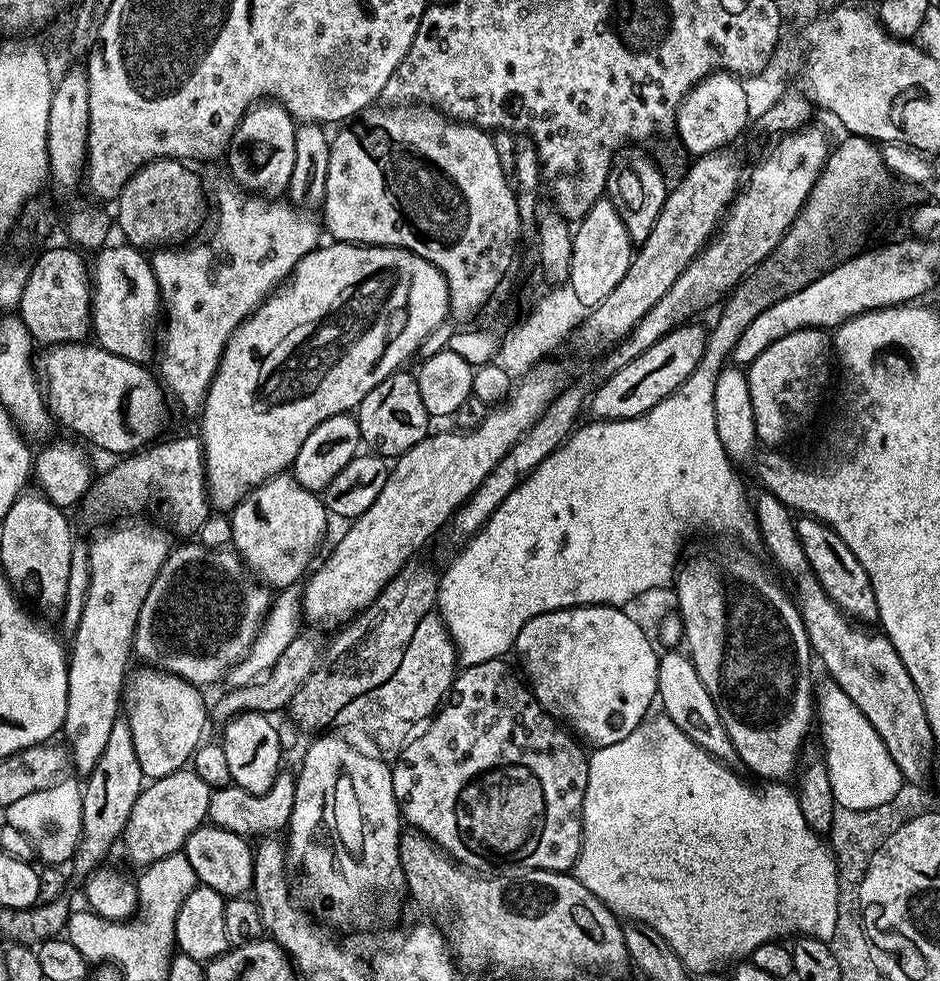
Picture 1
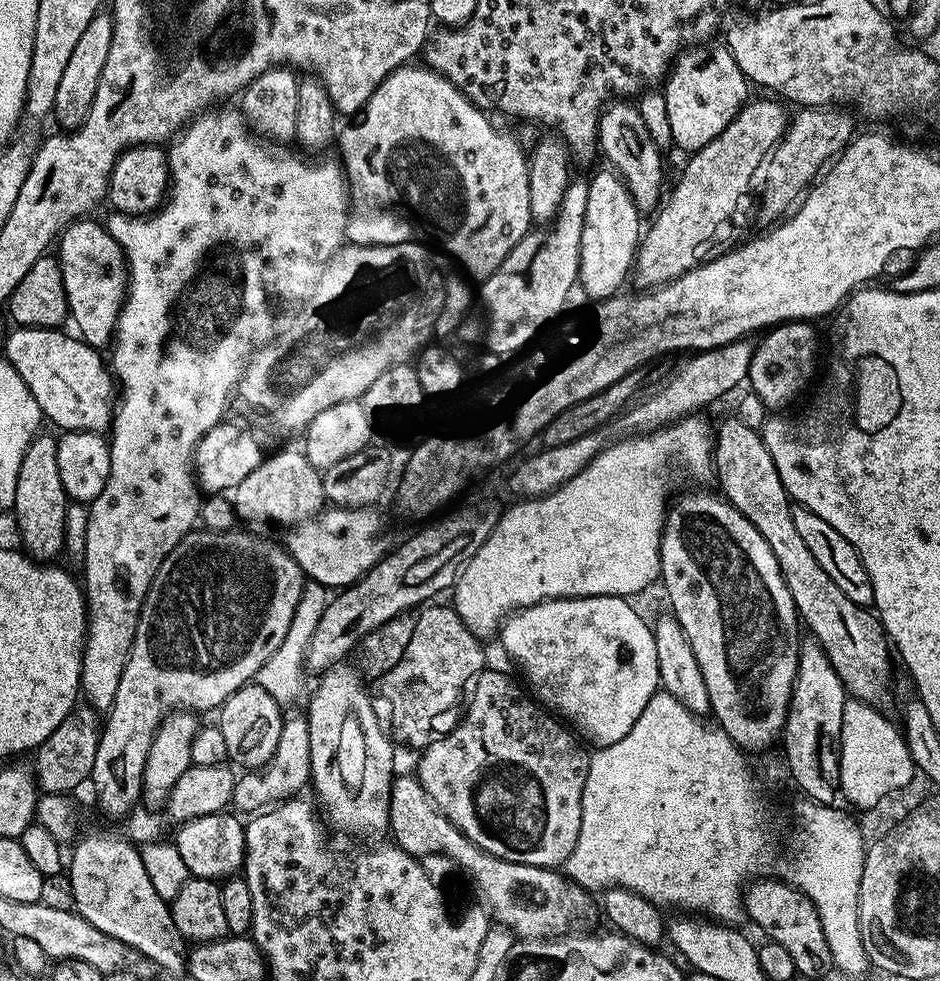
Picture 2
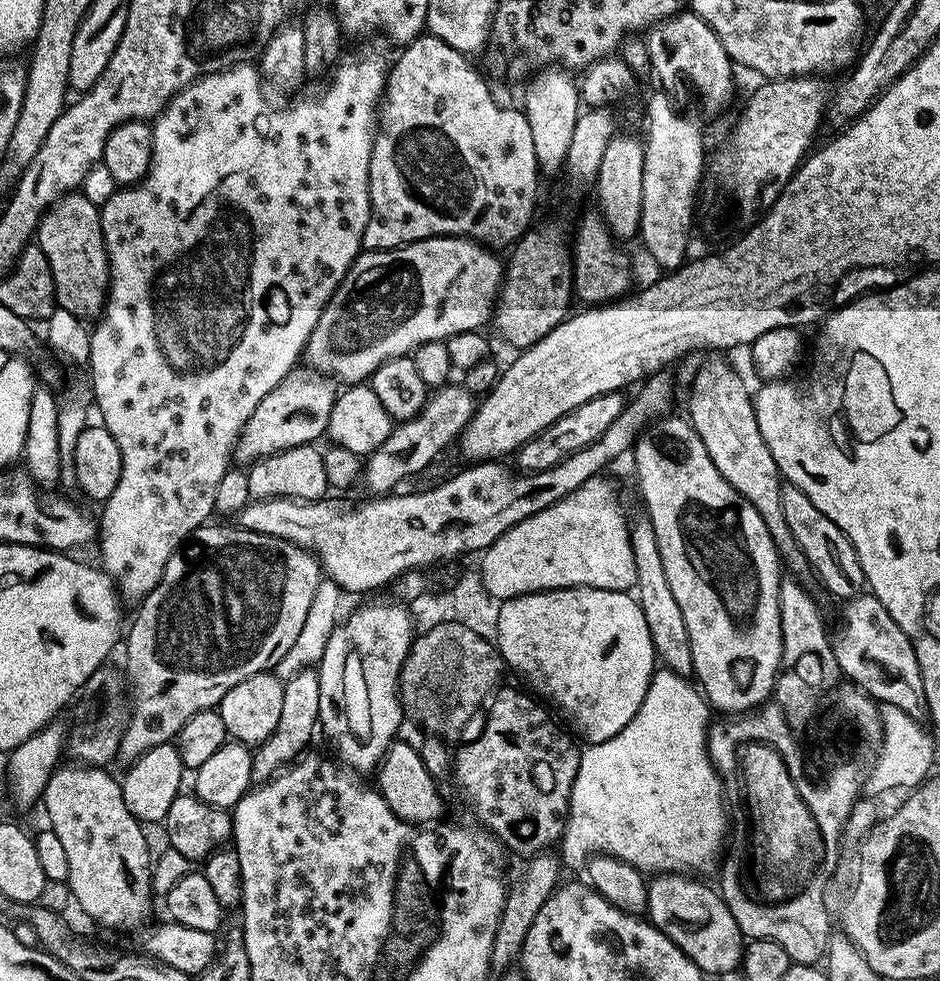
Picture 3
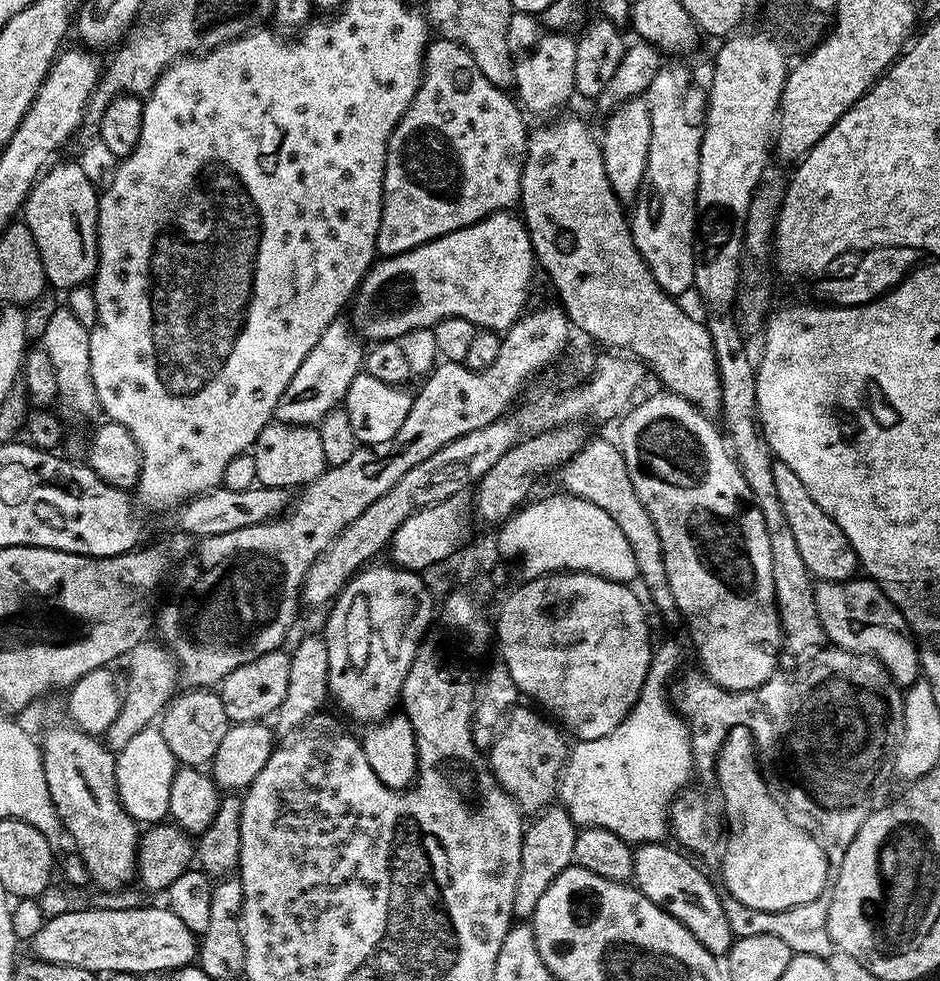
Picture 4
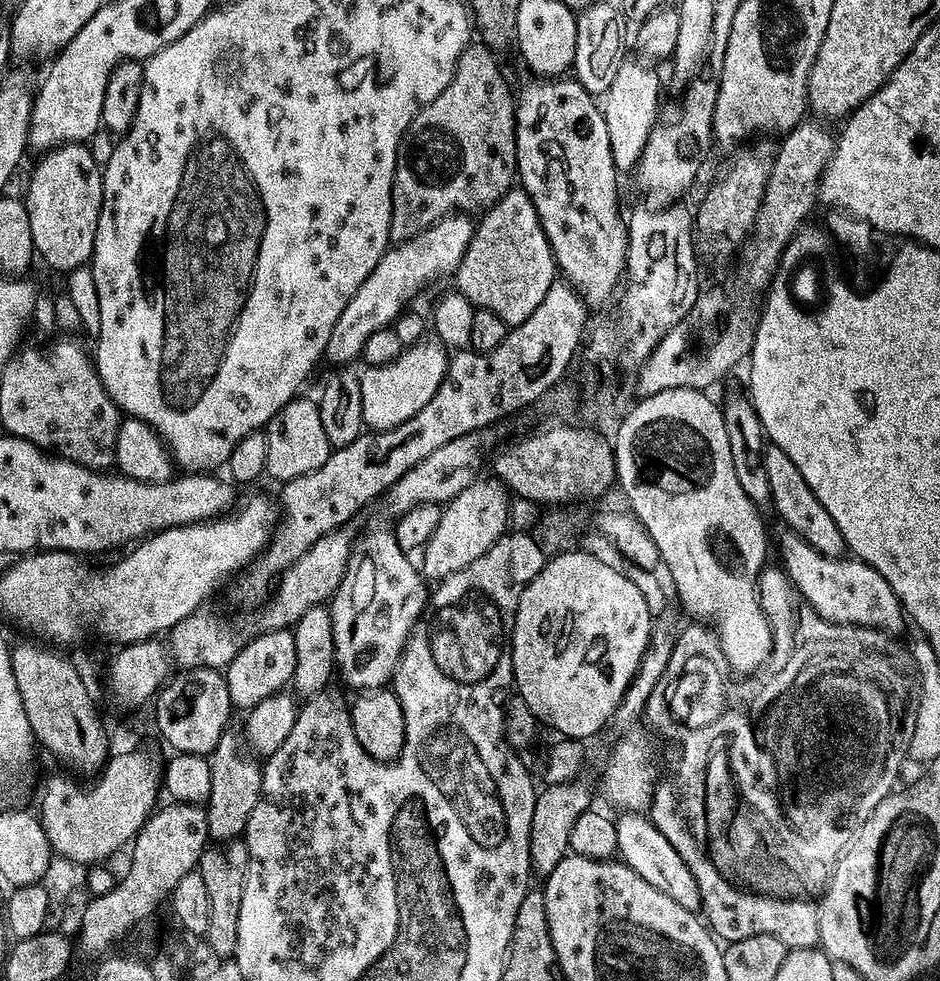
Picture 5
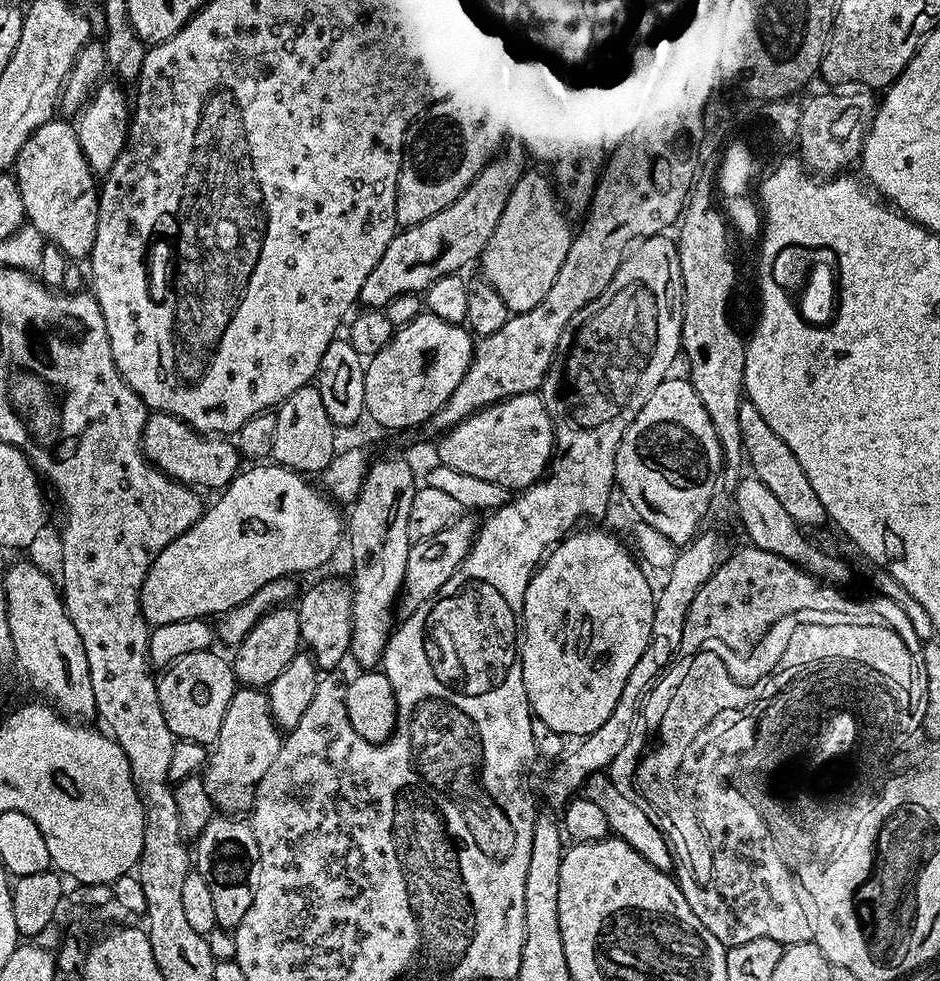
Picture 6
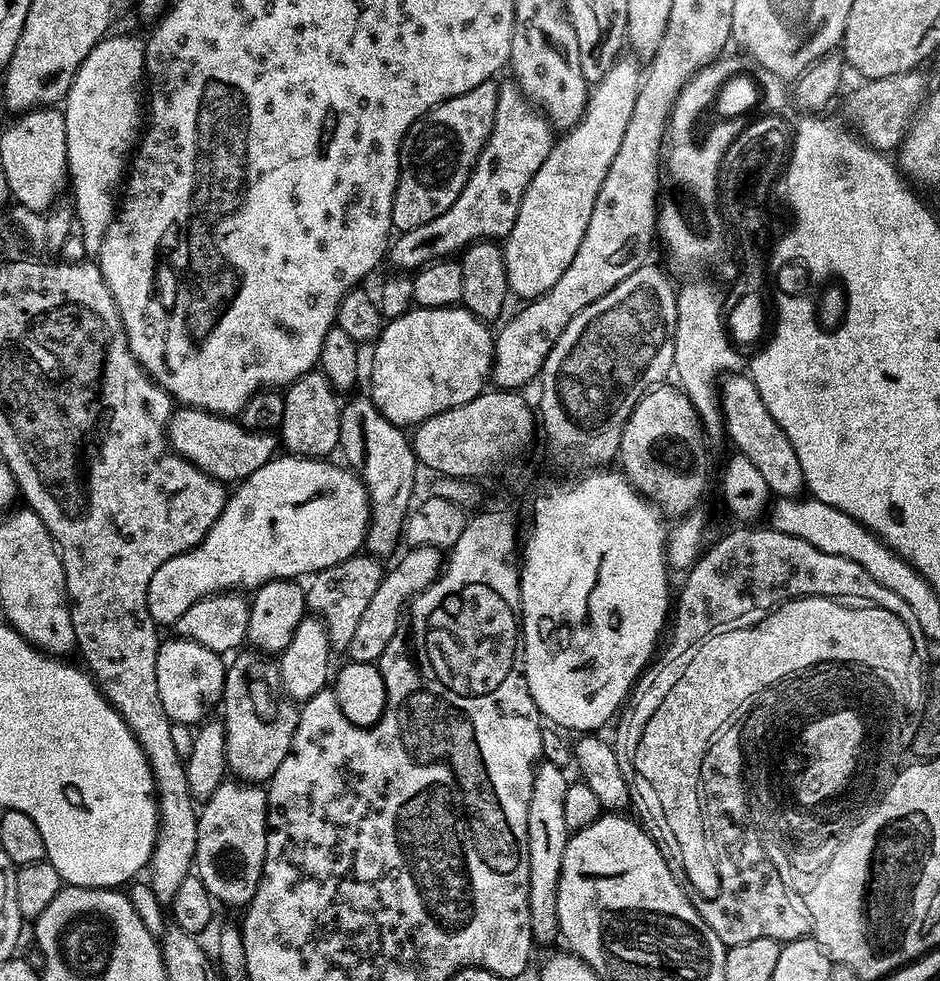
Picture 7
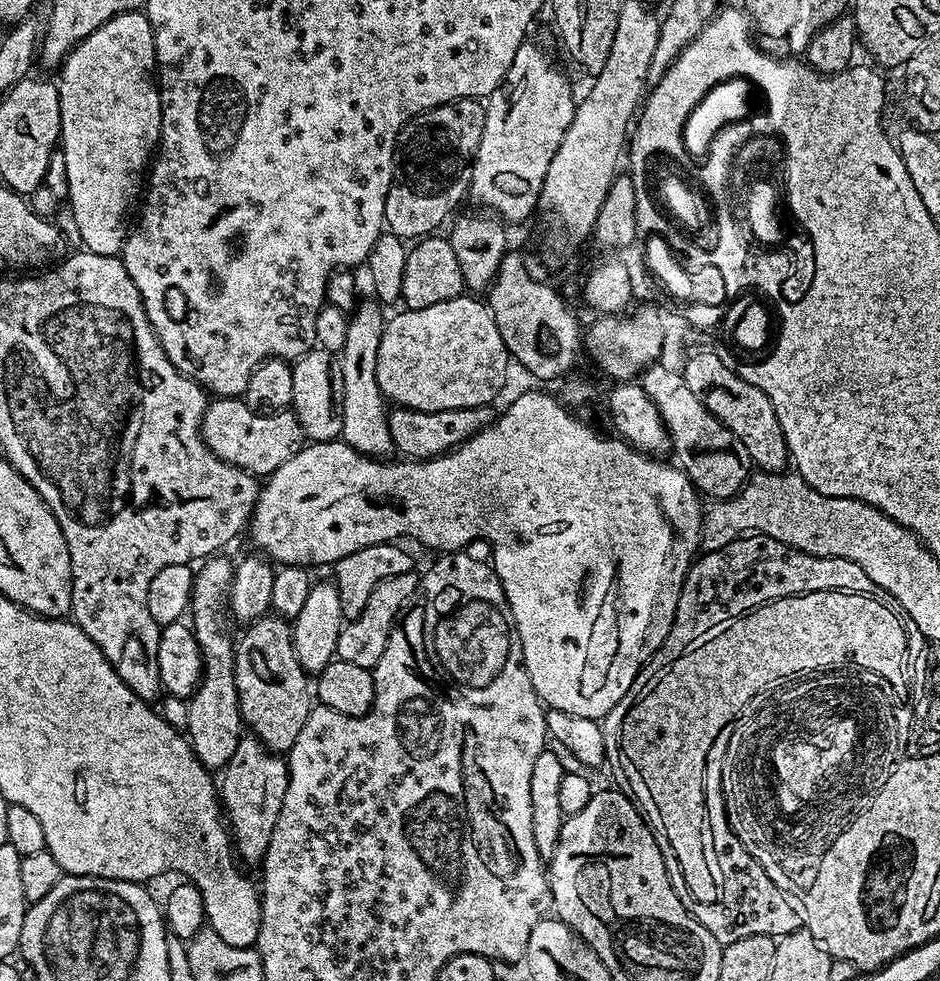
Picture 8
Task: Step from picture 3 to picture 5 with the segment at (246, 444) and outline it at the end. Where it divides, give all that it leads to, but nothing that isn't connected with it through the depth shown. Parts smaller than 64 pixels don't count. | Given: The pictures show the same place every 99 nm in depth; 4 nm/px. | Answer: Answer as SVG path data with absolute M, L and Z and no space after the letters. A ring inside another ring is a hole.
M449 214L429 228L422 229L417 236L401 240L389 247L383 258L370 270L366 282L354 290L354 298L346 302L346 310L334 322L334 330L330 330L330 342L326 346L324 356L333 360L333 365L348 366L359 357L362 346L374 330L391 328L396 319L405 311L407 300L412 299L427 284L440 280L443 276L451 277L466 254L466 246L470 246L474 231L473 217L468 214Z

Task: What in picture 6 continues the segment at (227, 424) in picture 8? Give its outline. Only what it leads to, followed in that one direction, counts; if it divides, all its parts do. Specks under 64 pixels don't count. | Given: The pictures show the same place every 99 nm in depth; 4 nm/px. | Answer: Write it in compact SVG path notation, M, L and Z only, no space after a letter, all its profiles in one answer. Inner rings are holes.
M152 412L140 435L145 461L160 469L166 476L197 489L223 490L242 468L242 457L231 439L216 434L201 434L176 416Z

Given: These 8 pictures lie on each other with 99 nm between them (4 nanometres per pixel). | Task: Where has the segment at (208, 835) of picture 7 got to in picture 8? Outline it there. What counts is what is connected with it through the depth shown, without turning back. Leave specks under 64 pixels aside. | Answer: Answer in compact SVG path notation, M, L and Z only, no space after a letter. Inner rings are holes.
M244 734L221 776L224 777L219 777L218 795L235 855L243 863L245 860L259 865L270 846L270 834L274 834L274 822L278 822L278 810L282 810L282 798L286 798L288 761L283 755L269 752L256 736Z

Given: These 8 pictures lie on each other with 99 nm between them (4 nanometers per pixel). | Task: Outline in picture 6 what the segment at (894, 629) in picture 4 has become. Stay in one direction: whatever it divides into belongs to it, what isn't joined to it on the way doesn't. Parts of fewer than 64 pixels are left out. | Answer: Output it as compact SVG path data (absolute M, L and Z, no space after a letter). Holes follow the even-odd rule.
M745 475L738 482L736 491L736 515L735 519L740 520L744 527L744 532L749 536L751 547L761 548L769 551L770 554L781 555L782 558L803 568L809 575L820 582L827 582L833 586L843 586L851 578L852 572L848 569L848 564L844 560L839 560L836 556L831 556L828 552L823 552L816 544L811 544L803 536L801 525L797 524L786 510L782 510L782 502L774 498L774 493L754 475Z

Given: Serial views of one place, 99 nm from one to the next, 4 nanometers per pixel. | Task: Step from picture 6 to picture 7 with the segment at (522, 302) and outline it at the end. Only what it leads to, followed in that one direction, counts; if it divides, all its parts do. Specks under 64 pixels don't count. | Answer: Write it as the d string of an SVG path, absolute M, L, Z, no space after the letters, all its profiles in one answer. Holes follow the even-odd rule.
M621 55L606 70L606 78L591 85L588 101L584 107L584 116L563 133L564 136L555 141L542 166L538 166L538 174L530 178L530 186L522 194L522 202L518 206L518 218L514 218L514 226L508 236L503 237L505 272L508 279L508 290L513 297L521 296L521 301L537 300L562 274L566 266L570 266L578 245L582 243L582 234L586 234L586 226L590 226L590 210L594 210L594 198L598 198L598 190L602 190L602 178L606 178L606 170L610 170L610 162L614 162L614 154L618 154L618 146L622 146L622 137L626 135L626 126L630 122L630 114L634 110L634 98L638 98L638 90L642 79L642 68L631 55Z

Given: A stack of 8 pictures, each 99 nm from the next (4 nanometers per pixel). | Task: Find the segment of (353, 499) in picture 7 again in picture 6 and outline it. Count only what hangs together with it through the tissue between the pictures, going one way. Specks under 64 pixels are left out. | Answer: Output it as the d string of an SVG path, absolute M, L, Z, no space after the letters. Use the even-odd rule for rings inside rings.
M260 462L255 466L245 467L237 472L236 477L228 483L227 488L217 495L220 497L213 504L209 503L205 507L204 513L200 516L200 521L194 526L190 526L190 530L186 530L186 534L174 538L174 542L170 542L170 546L166 546L166 550L159 552L156 556L156 561L150 566L148 576L142 582L140 590L140 609L149 625L155 626L158 624L169 624L170 622L182 622L183 620L215 617L217 614L229 612L234 606L249 600L254 593L262 590L262 586L266 586L266 582L277 580L283 576L295 577L297 575L296 572L312 572L315 568L322 567L339 550L340 539L343 536L345 539L346 520L342 512L336 509L339 507L319 487L316 487L317 489L311 488L304 480L307 479L301 473L291 472L288 468L281 468L275 462Z

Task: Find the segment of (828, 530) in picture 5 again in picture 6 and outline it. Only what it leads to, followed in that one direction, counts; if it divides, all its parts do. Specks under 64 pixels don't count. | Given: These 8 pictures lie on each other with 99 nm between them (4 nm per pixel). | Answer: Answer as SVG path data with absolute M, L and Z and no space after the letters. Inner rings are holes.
M741 403L738 426L742 426L742 442L751 475L759 478L774 493L774 498L778 498L778 502L782 502L782 510L786 510L786 514L790 514L790 518L794 518L801 526L816 524L819 520L823 521L825 519L824 507L822 502L818 502L818 494L814 494L814 486L810 486L810 478L806 478L806 470L802 470L802 462L798 462L798 458L794 458L794 450L790 450L790 446L786 446L786 442L782 442L782 438L778 438L778 434L774 434L774 430L770 430L766 418L762 418L762 414L758 414L758 410L753 404Z

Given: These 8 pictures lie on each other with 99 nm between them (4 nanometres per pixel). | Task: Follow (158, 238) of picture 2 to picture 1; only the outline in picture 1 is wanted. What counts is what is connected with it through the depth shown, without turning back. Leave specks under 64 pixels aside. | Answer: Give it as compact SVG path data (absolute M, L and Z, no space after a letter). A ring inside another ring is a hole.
M227 183L217 190L216 200L214 196L216 229L208 244L192 244L189 248L164 246L150 256L152 273L160 291L162 324L164 320L164 337L158 340L158 379L167 395L193 414L199 413L204 407L204 399L212 386L224 347L234 330L251 312L256 311L259 304L277 291L282 282L291 277L301 258L313 252L322 237L321 221L317 217L315 220L311 211L295 208L291 202L280 198L249 194L239 184ZM124 524L121 528L108 528L92 545L88 548L88 556L86 563L90 566L90 576L88 579L88 594L86 596L86 606L82 607L82 622L75 628L70 640L70 655L68 658L68 697L66 698L66 718L62 729L63 735L68 735L66 739L67 747L70 749L70 764L73 769L77 768L81 777L87 778L94 770L94 766L98 762L98 758L102 758L102 750L106 750L106 742L110 739L110 730L114 730L114 726L118 723L116 716L122 712L122 693L124 685L130 675L130 667L128 668L128 659L134 656L134 641L136 638L136 627L138 626L138 614L142 610L142 602L146 602L146 594L150 594L150 586L154 586L154 578L158 578L158 570L162 570L162 566L166 562L170 551L170 543L168 544L168 536L160 528L151 528L148 524Z

